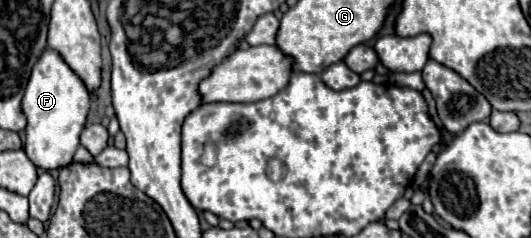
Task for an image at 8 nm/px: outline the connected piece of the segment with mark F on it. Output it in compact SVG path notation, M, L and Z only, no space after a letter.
M46 48L44 56L40 56L36 62L36 68L32 68L32 76L22 100L22 110L28 118L24 152L36 164L36 168L50 172L68 166L76 148L80 146L80 134L90 110L90 94L58 52Z

